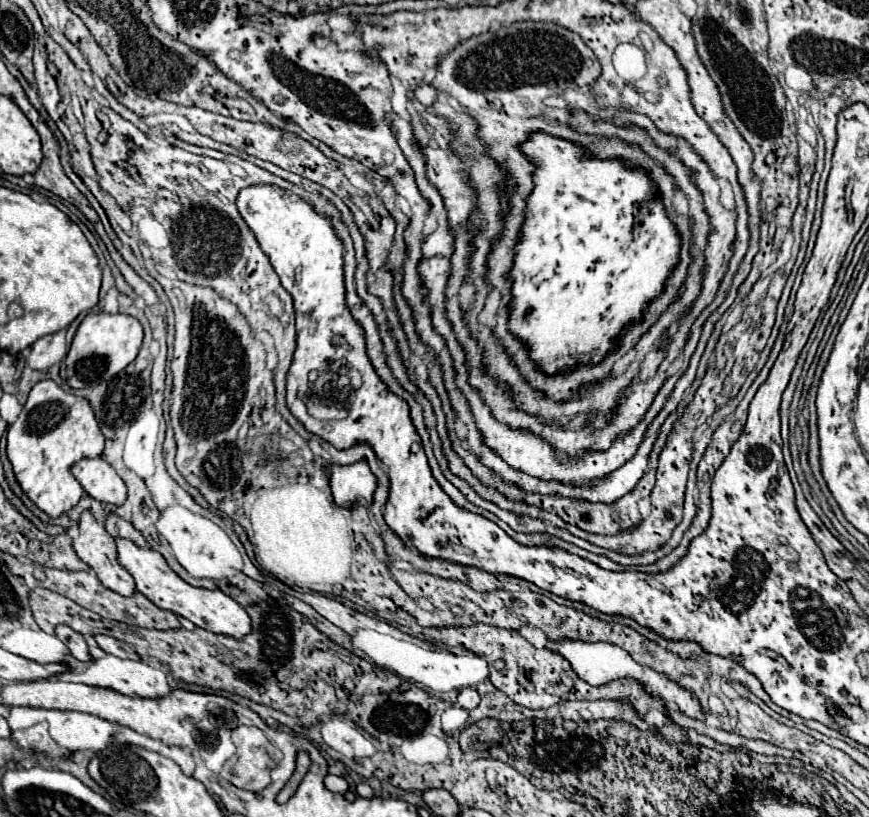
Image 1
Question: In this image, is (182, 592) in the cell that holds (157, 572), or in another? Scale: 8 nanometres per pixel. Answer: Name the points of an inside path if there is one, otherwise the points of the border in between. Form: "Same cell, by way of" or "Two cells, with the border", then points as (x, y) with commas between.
Same cell, by way of (170, 581)

